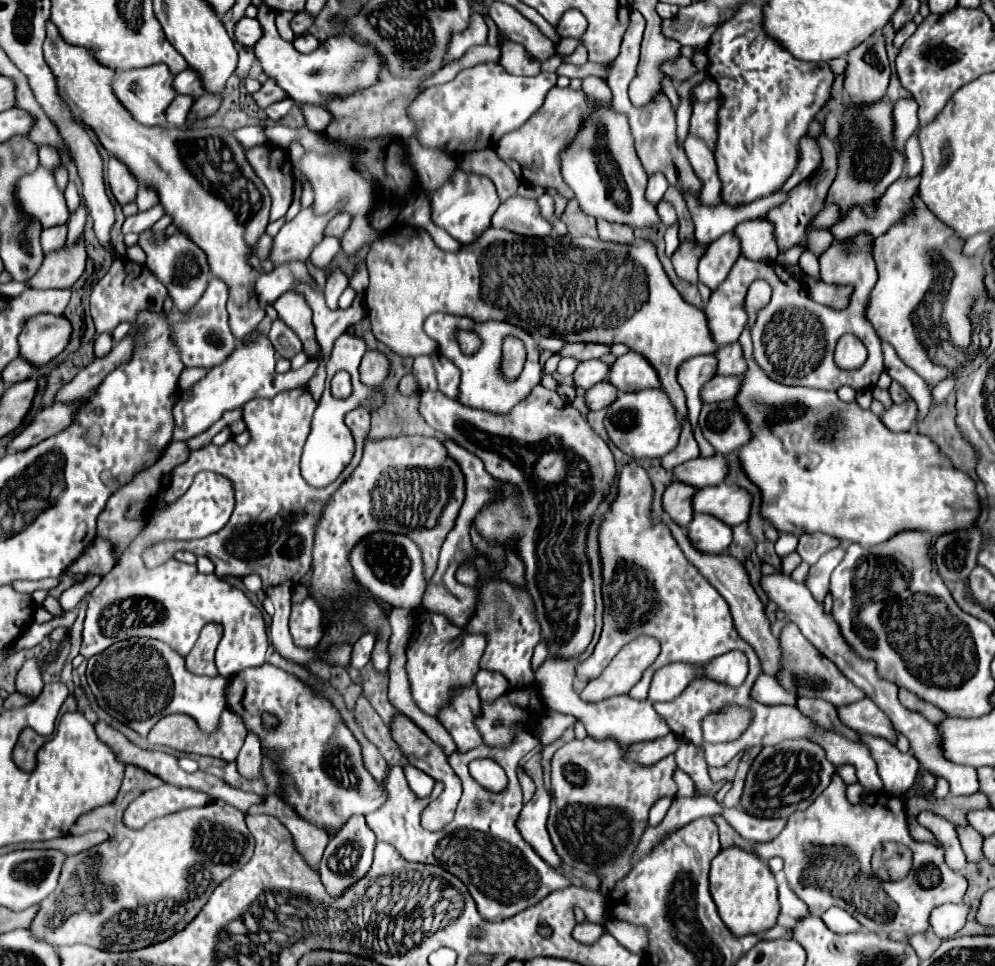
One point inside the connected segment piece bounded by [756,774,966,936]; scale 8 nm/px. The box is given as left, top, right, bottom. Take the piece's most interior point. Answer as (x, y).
(826, 849)

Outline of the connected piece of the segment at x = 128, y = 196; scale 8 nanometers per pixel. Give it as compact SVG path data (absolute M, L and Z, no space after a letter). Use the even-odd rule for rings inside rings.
M110 158L108 162L108 182L110 182L110 190L114 194L114 198L120 204L126 202L134 202L136 192L138 192L138 178L130 172L130 168L126 168L126 164L122 164L118 158Z

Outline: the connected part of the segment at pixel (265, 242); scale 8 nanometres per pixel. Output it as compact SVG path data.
M264 234L264 236L262 236L260 240L258 240L258 244L256 244L256 250L254 250L254 254L256 254L256 256L262 261L268 260L272 248L272 243L272 236Z

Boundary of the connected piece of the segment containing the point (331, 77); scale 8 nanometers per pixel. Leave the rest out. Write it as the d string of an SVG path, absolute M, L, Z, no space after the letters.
M260 6L258 10L260 10L258 20L262 24L264 36L254 46L254 52L264 72L270 78L274 78L276 84L284 88L290 94L290 98L294 98L298 104L326 106L334 98L352 96L352 92L360 92L362 88L374 86L382 68L386 66L376 48L370 48L370 44L360 44L346 34L326 38L314 52L302 54L294 48L292 42L280 38L274 26L274 10L270 10L268 6Z

